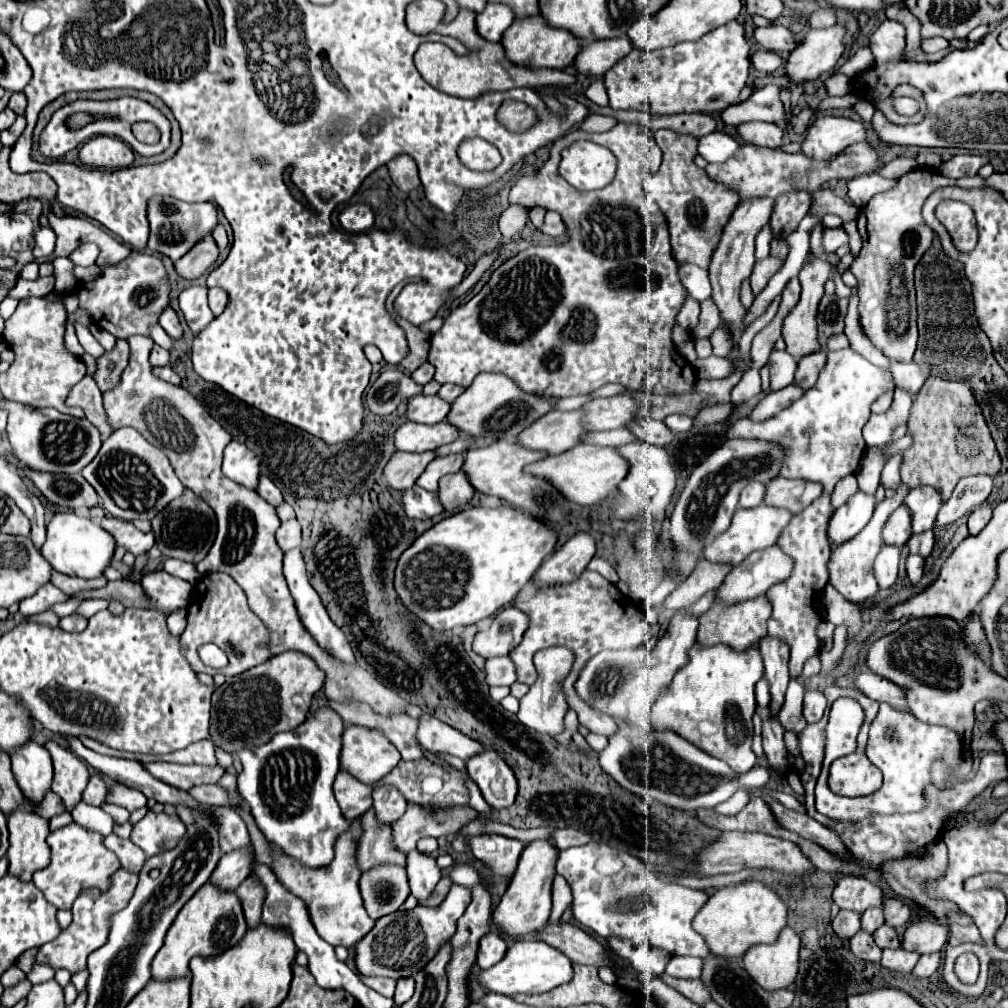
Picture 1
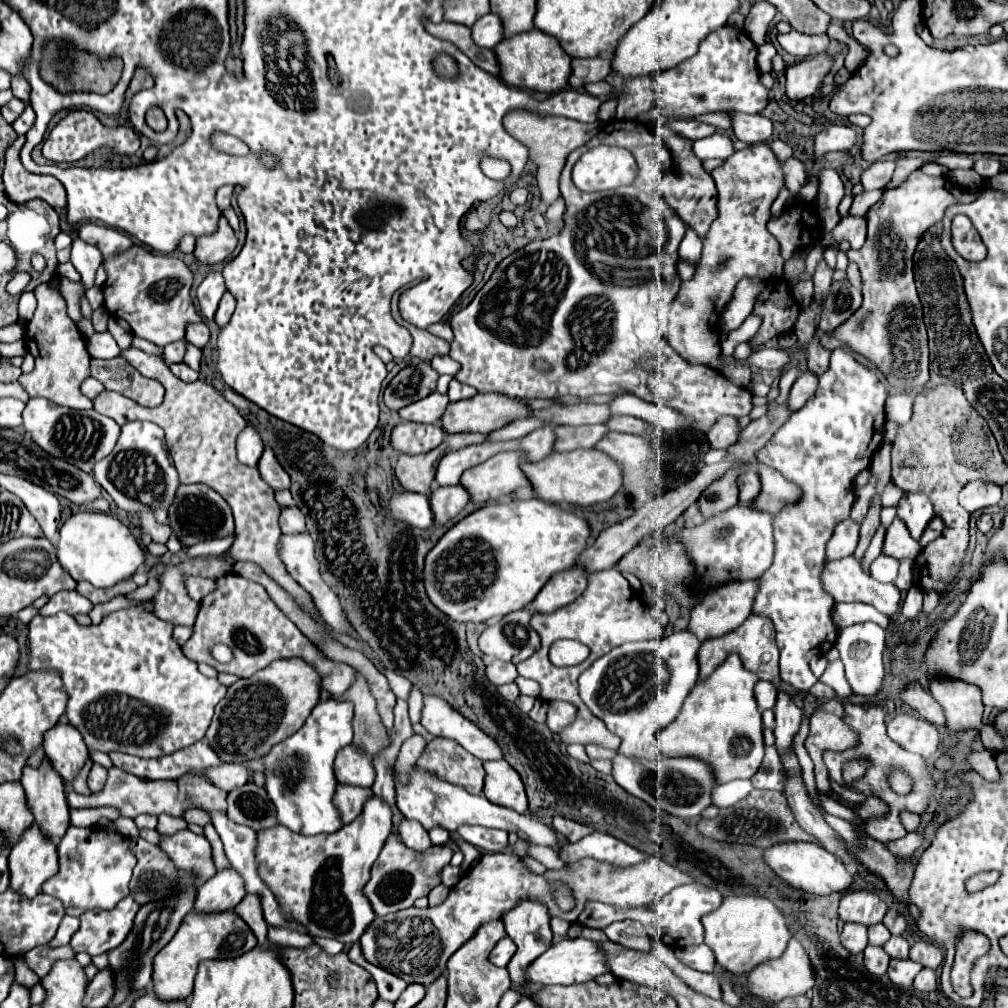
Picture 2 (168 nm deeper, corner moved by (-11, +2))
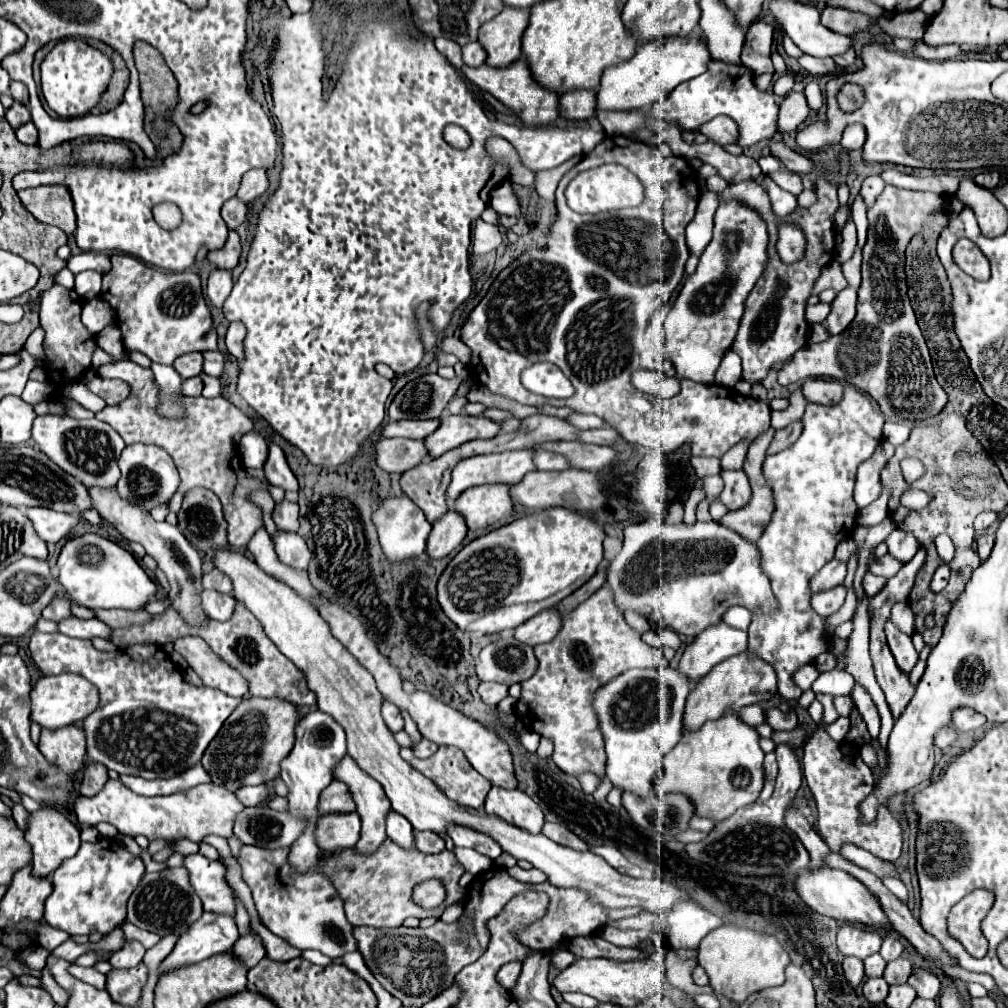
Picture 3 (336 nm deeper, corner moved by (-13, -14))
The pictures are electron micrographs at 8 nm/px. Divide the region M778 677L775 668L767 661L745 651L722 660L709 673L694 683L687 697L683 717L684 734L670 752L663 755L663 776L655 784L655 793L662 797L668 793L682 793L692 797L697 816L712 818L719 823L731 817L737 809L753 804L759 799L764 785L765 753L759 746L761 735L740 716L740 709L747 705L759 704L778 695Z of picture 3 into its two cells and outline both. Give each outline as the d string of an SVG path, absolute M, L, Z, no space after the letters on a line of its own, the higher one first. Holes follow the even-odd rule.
M745 651L722 660L713 666L709 673L694 683L694 688L687 697L683 717L684 732L699 729L704 722L717 720L726 709L740 711L747 705L759 704L764 700L771 700L778 695L778 677L775 668L767 661L752 655L751 651Z
M726 709L717 720L704 722L699 729L684 732L679 743L670 752L663 755L663 776L655 784L655 793L662 797L668 793L682 793L692 797L697 816L712 818L719 823L731 817L737 809L753 804L759 799L764 785L764 757L765 753L759 746L761 735L755 727L742 720L740 711Z

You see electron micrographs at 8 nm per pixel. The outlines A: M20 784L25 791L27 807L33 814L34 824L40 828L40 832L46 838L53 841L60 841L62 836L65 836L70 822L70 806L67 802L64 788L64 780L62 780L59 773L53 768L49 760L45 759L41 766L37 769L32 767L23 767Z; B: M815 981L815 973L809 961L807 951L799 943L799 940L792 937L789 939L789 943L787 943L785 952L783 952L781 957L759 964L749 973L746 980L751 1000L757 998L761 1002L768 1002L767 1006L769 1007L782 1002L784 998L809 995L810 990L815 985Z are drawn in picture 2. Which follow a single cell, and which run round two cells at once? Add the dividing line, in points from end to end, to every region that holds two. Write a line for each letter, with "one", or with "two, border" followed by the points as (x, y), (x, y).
A: one
B: one

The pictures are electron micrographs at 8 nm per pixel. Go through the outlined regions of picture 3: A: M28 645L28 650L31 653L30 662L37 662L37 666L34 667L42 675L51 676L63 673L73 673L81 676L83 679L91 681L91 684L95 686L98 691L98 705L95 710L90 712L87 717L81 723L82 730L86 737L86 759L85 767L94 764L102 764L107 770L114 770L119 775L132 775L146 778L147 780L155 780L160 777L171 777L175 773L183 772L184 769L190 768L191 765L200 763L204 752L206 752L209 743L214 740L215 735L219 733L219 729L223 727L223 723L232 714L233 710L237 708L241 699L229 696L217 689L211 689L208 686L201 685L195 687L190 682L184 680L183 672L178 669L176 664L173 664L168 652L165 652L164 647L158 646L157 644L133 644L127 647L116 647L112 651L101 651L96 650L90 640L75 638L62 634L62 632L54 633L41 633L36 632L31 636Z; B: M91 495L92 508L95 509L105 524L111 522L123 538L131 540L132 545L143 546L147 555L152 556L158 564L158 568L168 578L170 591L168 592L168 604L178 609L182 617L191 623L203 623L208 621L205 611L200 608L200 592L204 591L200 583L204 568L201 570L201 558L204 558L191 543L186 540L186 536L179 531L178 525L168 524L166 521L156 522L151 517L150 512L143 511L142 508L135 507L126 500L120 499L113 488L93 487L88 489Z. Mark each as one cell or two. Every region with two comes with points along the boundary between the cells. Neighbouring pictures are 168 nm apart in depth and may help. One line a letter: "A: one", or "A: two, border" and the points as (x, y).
A: one
B: one

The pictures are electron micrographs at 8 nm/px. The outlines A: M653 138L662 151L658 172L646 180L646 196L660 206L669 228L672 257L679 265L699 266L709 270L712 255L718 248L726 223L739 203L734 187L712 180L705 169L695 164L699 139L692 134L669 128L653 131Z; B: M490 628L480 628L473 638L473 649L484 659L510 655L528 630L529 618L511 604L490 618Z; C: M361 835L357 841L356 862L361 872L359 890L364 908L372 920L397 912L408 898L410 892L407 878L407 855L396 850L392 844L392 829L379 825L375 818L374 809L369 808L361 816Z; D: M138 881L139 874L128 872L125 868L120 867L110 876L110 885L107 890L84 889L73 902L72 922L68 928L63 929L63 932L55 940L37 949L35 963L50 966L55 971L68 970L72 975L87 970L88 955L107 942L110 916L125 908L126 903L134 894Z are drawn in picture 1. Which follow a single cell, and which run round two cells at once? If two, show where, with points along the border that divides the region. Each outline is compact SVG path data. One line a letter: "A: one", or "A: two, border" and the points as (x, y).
A: one
B: one
C: two, border (404, 867), (386, 864), (373, 867), (361, 873)
D: one

